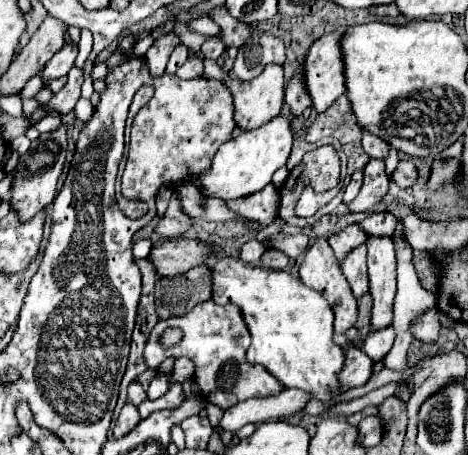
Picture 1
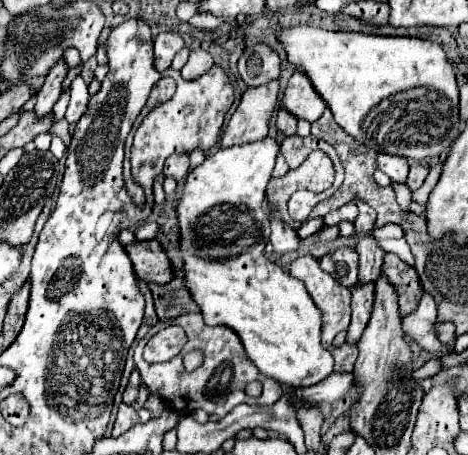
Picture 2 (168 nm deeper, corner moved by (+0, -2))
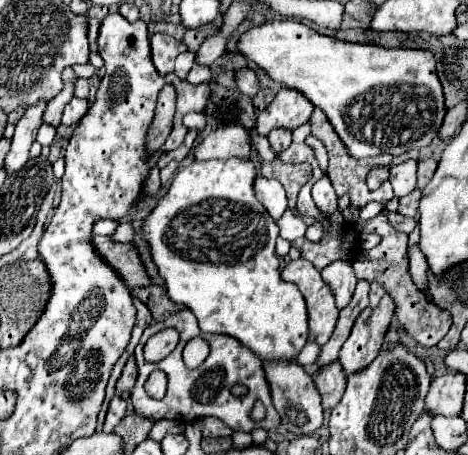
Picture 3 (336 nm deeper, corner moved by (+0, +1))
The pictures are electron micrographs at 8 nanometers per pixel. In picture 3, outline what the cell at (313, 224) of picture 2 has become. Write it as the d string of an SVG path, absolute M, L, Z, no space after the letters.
M289 209L285 211L285 215L277 221L279 229L281 229L281 237L287 239L287 241L295 241L297 237L305 237L305 231L307 231L307 225L295 217Z

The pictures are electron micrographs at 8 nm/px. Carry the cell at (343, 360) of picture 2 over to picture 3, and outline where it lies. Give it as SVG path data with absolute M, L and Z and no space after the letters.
M337 361L329 363L327 367L317 367L313 381L321 393L325 409L333 409L341 401L341 395L345 391L345 379L347 379L347 375L345 375L341 363L337 363Z

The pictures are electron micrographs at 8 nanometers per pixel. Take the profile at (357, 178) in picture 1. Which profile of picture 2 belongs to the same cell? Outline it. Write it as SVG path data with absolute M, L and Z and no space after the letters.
M355 200L355 204L359 206L359 216L357 216L357 220L355 220L357 232L359 232L359 234L369 234L369 232L375 228L377 212L375 212L371 206L367 206L365 202L357 202L357 200Z

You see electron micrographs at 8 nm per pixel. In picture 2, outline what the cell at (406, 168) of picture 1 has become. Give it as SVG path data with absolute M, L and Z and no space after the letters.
M411 164L409 178L407 178L407 186L409 186L409 190L417 190L417 188L425 182L427 174L429 174L429 168L425 168L425 166L421 166L421 164Z

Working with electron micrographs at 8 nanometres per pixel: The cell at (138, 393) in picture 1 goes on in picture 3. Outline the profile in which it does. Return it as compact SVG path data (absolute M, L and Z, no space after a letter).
M131 355L127 359L127 365L125 365L119 381L117 381L117 391L121 391L121 393L123 391L131 391L133 385L135 385L135 381L137 381L137 365L135 365L135 357Z

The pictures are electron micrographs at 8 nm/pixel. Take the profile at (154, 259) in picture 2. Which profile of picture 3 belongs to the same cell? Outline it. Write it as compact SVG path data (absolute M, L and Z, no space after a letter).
M95 235L93 245L99 251L99 255L107 259L107 263L111 263L113 269L119 271L119 275L125 279L129 287L151 285L147 269L143 267L139 251L133 243L115 243L111 237Z

